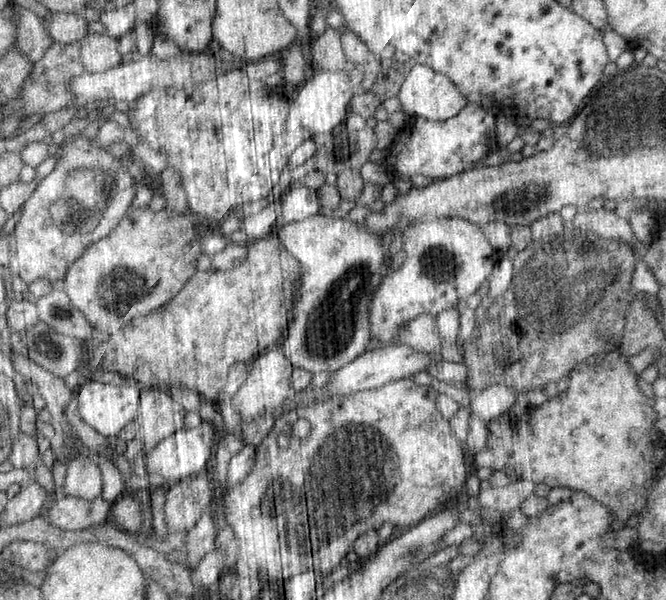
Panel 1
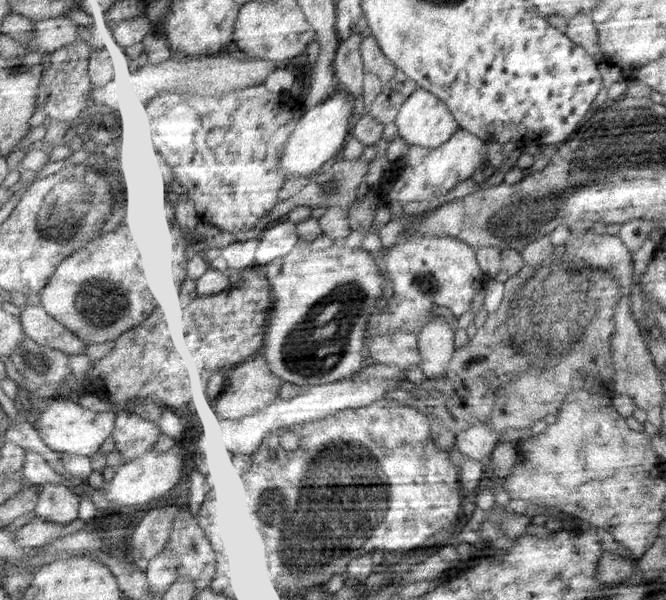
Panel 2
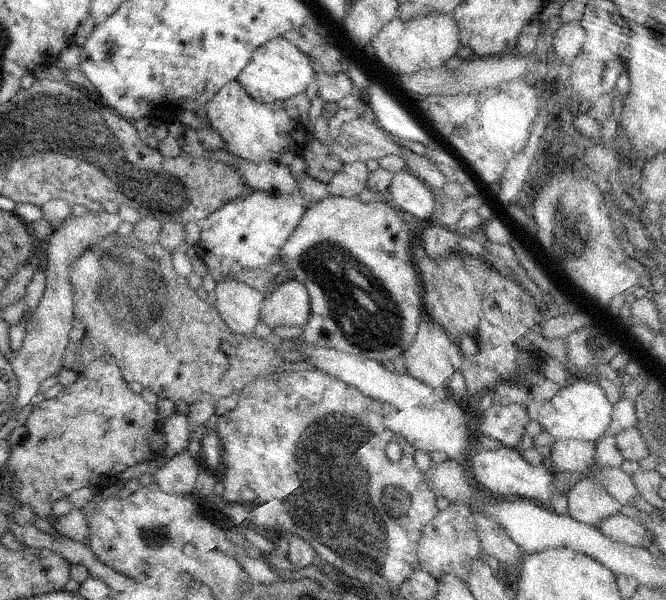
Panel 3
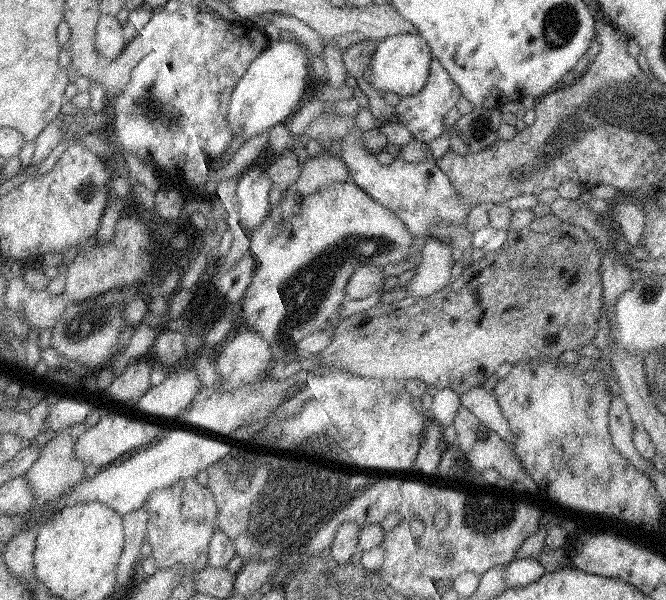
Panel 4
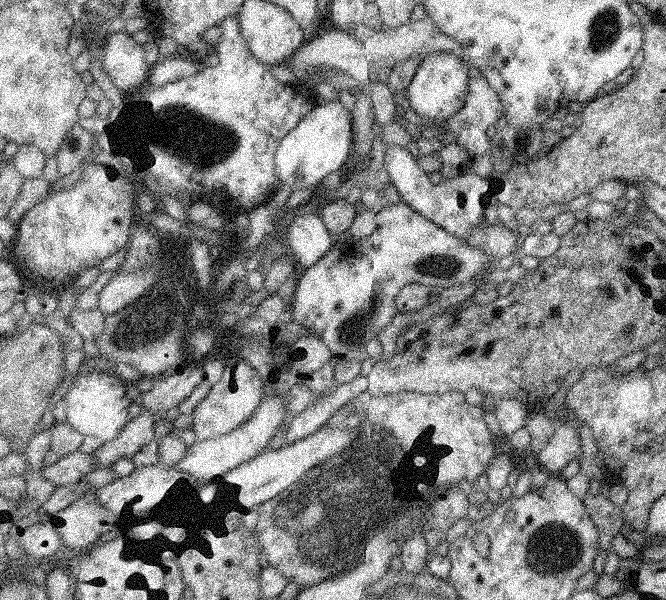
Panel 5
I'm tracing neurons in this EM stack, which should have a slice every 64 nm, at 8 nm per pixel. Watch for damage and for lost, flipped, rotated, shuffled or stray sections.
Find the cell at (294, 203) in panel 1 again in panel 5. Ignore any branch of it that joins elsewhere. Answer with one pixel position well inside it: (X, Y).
(312, 238)

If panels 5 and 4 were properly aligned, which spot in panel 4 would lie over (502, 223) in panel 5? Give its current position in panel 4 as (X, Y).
(458, 210)

